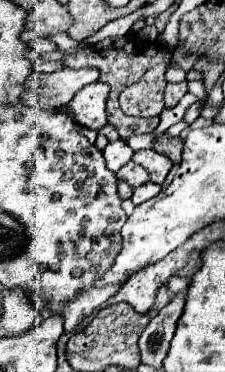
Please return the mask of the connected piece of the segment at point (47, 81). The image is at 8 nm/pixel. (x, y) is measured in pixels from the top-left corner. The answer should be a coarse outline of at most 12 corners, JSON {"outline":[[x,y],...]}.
{"outline":[[98,69],[34,73],[26,83],[28,105],[58,99],[68,105],[82,85],[98,81]]}

